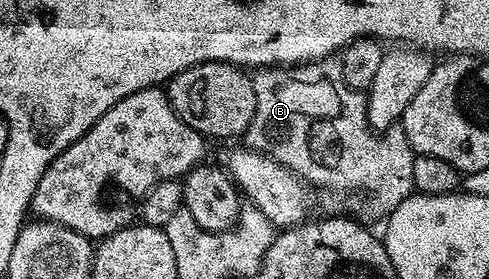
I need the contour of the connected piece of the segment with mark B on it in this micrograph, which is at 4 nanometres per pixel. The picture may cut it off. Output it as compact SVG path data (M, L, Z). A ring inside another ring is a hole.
M276 66L261 68L254 73L253 90L257 94L257 110L253 110L253 122L249 122L245 133L246 147L271 156L316 189L327 187L331 192L368 192L375 199L377 211L390 213L413 192L416 153L411 151L407 135L399 126L376 134L367 125L366 95L354 92L345 86L338 75L332 73L330 76L323 72L318 80L315 70L311 66Z

